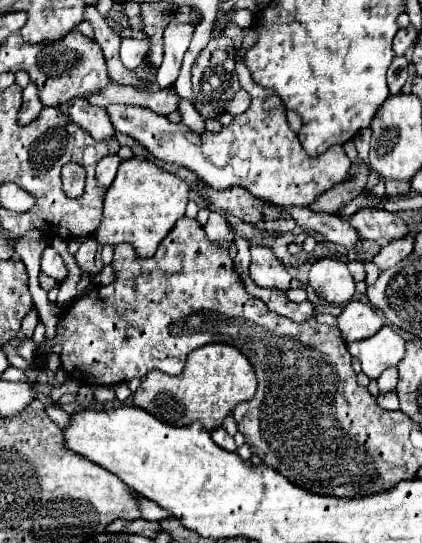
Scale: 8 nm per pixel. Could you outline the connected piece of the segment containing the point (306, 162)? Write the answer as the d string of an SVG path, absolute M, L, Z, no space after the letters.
M247 28L239 42L239 58L235 62L241 88L249 92L251 106L247 112L233 118L229 126L223 126L219 132L193 132L185 124L171 124L165 116L159 116L143 106L121 106L111 104L107 114L117 128L117 132L127 134L141 142L157 160L179 164L195 172L205 184L215 190L225 190L229 186L247 188L253 196L267 200L275 206L309 206L317 196L351 178L351 160L341 146L329 148L319 158L311 158L289 128L285 118L285 106L281 98L267 88L261 88L253 82L251 72L243 64L245 52L257 42L255 28Z

